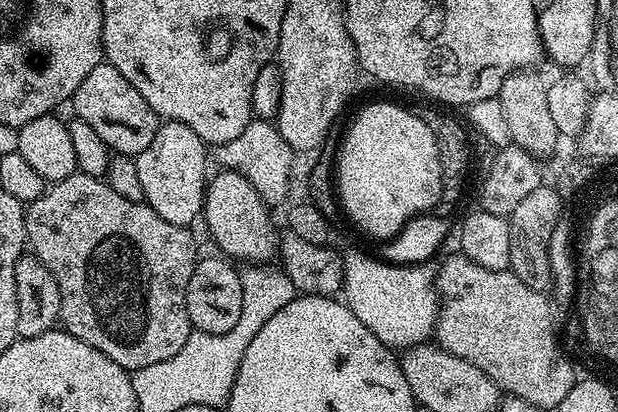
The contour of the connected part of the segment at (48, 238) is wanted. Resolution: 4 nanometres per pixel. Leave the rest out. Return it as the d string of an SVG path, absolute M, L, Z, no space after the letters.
M80 172L73 173L71 177L63 181L53 182L45 193L41 193L36 200L25 206L24 212L29 248L33 256L38 257L40 263L48 267L48 271L52 271L52 279L56 279L56 287L60 287L60 311L62 312L60 325L67 333L96 347L96 351L108 355L108 359L120 363L120 367L128 371L152 367L152 363L164 363L164 359L172 359L172 355L176 355L176 351L180 351L184 343L191 341L192 326L186 310L186 288L188 279L192 279L194 265L200 260L200 252L198 253L198 245L194 242L194 237L190 234L191 230L187 226L168 223L168 219L160 219L160 215L156 215L156 211L152 211L152 207L147 205L145 200L124 199L124 195L116 195L116 191L112 191L112 187L106 184L103 178L84 175Z

